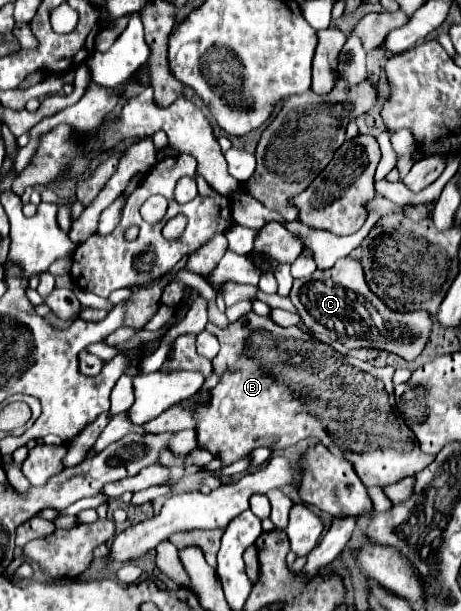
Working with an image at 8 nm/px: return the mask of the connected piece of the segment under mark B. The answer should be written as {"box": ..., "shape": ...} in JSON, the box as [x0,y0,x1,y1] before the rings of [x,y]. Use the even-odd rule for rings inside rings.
{"box":[197,312,433,488],"shape":[[[255,312],[241,316],[225,330],[217,328],[215,324],[207,324],[207,332],[215,334],[221,344],[219,354],[213,358],[213,368],[219,374],[219,382],[211,390],[211,408],[203,408],[203,412],[199,412],[197,442],[201,448],[221,458],[223,464],[241,460],[257,446],[281,450],[309,436],[317,438],[319,444],[327,446],[333,454],[343,454],[343,458],[355,466],[357,476],[367,488],[383,488],[395,484],[405,476],[415,476],[415,472],[433,462],[433,454],[421,452],[415,434],[411,432],[411,428],[407,428],[405,420],[397,412],[395,400],[391,400],[391,404],[387,404],[387,400],[373,400],[371,404],[371,400],[367,402],[365,398],[367,390],[355,384],[357,380],[349,382],[349,386],[343,386],[345,382],[341,380],[341,376],[329,368],[329,358],[325,356],[323,360],[319,356],[319,348],[323,348],[325,344],[321,344],[315,336],[299,330],[297,326],[283,328],[275,324],[269,316],[259,316]]]}

